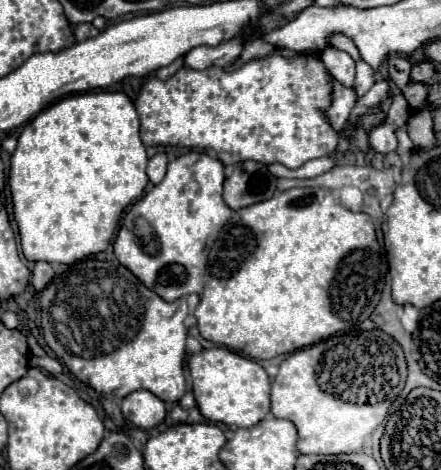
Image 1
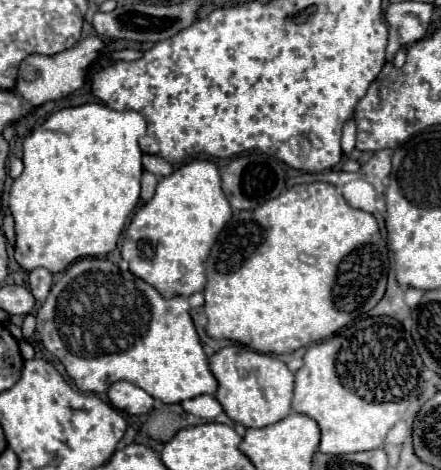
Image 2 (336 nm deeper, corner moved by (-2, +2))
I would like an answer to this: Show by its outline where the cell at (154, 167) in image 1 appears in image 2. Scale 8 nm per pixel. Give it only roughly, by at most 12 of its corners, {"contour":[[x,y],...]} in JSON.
{"contour":[[143,172],[141,202],[149,202],[157,188],[157,176]]}

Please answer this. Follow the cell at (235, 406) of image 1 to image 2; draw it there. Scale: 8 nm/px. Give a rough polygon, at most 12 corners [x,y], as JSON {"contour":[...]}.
{"contour":[[239,346],[209,358],[231,420],[263,428],[291,412],[295,374]]}

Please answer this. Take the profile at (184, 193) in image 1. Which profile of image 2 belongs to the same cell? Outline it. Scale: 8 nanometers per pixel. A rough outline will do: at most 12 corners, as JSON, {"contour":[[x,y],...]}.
{"contour":[[218,166],[161,178],[123,236],[163,298],[205,288],[231,218]]}

